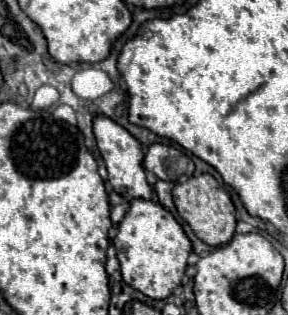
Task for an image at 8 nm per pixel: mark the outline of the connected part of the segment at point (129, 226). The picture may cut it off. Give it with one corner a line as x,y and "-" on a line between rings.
148,199
130,201
124,219
118,223
114,247
120,261
122,279
150,299
166,299
172,289
180,285
188,265
186,259
192,253
190,239
172,213
168,213
160,203

